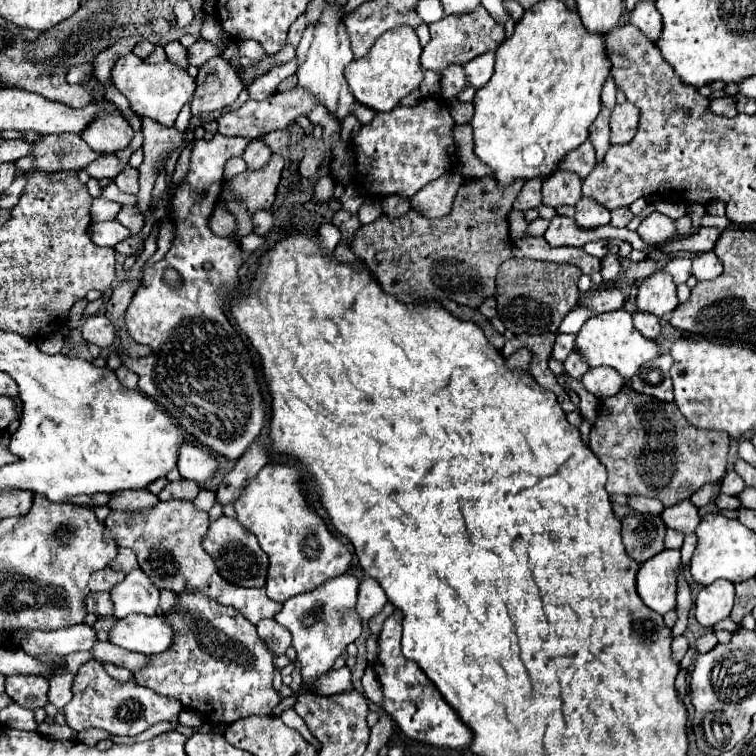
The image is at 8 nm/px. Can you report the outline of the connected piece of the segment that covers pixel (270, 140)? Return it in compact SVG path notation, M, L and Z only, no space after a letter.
M272 131L268 135L262 137L266 141L266 145L272 149L272 151L278 151L280 147L288 145L288 139L290 139L290 131Z

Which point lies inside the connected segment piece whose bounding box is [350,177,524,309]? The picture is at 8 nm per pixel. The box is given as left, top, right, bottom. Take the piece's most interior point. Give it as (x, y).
(456, 257)

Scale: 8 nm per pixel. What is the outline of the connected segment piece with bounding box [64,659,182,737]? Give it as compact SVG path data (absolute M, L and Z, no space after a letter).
M92 659L80 665L74 685L72 685L72 701L64 707L66 725L74 731L98 727L108 731L110 735L130 735L136 737L154 723L160 721L178 721L178 713L182 711L182 703L176 697L162 697L148 687L140 687L134 677L128 681L112 679L100 661Z

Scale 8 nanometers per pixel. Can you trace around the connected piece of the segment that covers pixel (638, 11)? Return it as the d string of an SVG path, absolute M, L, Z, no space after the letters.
M640 1L640 5L636 5L628 13L628 21L632 25L636 25L648 39L658 37L658 33L662 29L662 17L660 17L658 9L650 1Z

